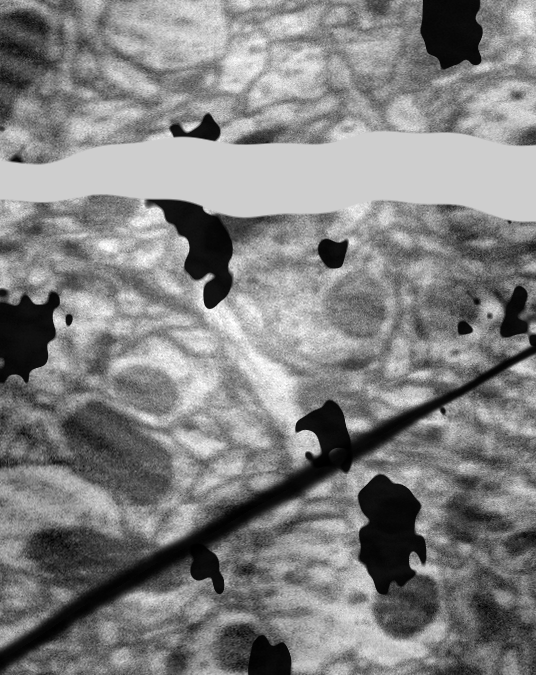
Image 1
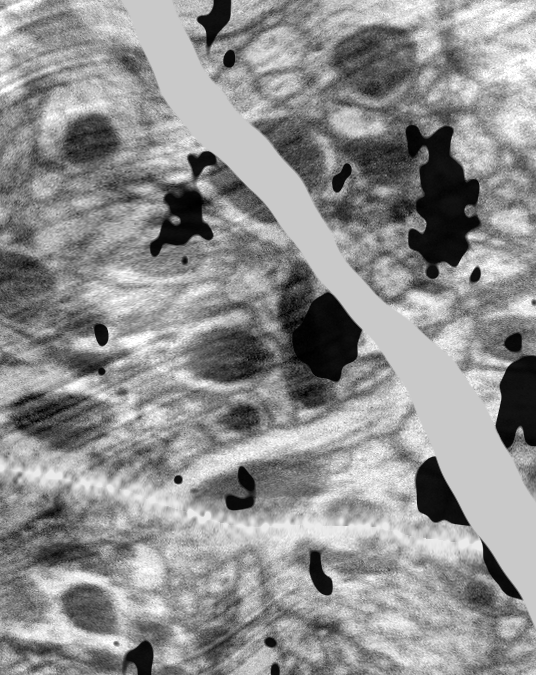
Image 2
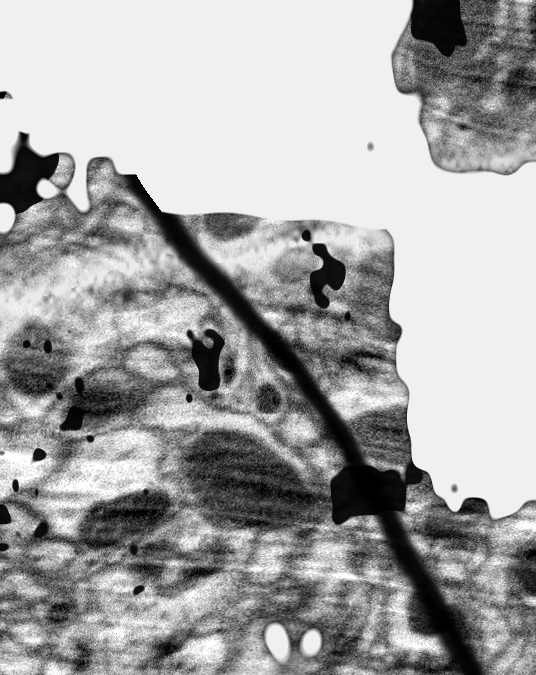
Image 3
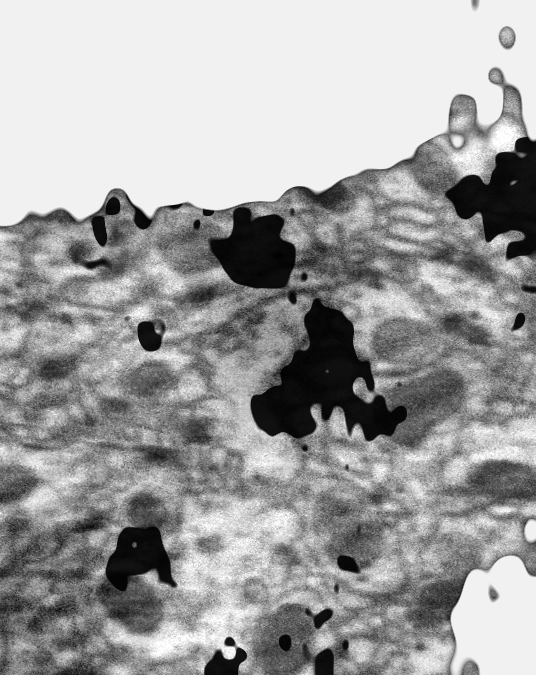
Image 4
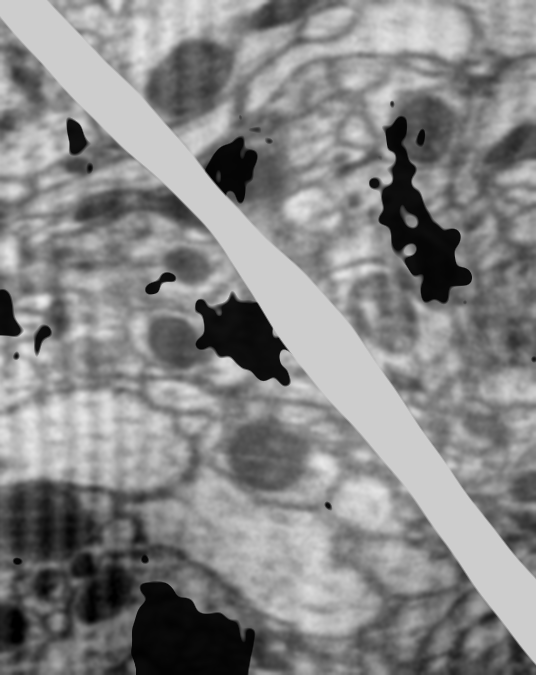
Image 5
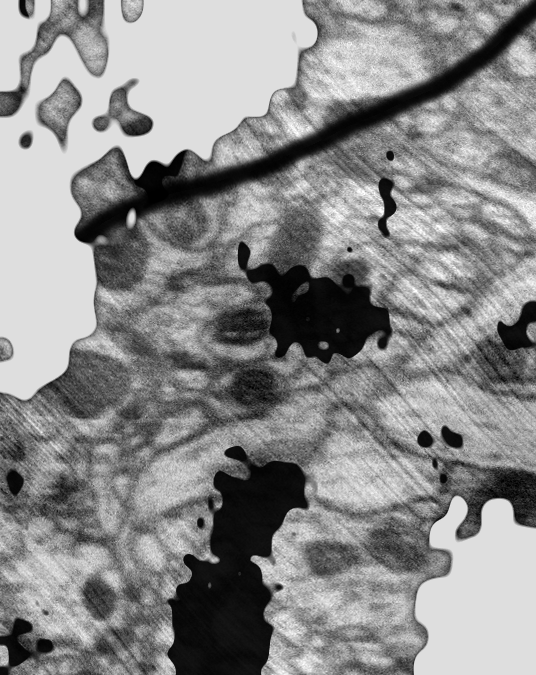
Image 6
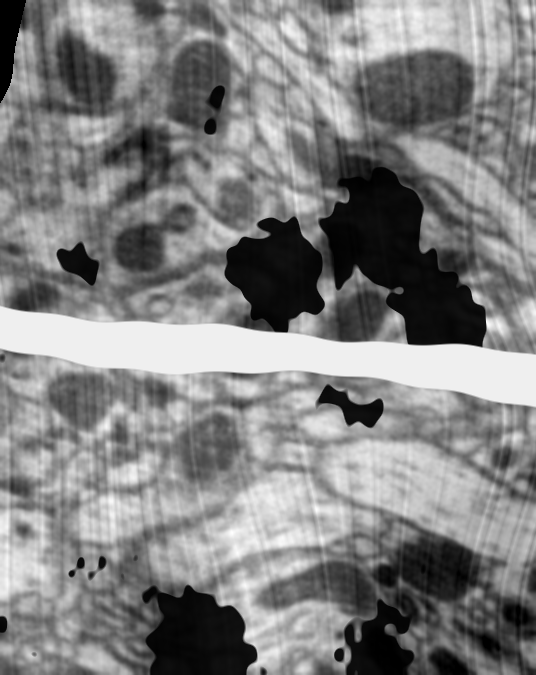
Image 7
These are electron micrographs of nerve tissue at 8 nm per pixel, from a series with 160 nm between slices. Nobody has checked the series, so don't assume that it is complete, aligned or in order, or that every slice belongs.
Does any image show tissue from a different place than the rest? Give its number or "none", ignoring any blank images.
none

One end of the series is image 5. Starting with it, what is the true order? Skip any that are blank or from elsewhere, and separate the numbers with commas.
5, 7, 6, 2, 3, 1, 4

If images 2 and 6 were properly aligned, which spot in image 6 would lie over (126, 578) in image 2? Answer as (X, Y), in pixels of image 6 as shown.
(129, 557)

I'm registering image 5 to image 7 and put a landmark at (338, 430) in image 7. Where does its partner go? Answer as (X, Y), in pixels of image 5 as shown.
(154, 399)

